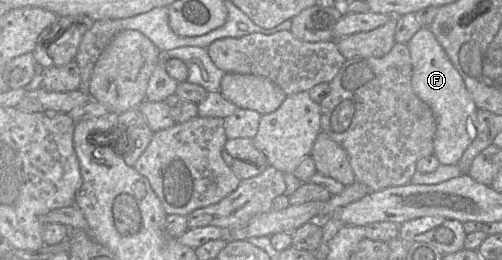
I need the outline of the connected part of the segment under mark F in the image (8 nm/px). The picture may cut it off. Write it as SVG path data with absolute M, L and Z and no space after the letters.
M428 27L419 29L407 44L412 61L412 88L430 106L436 122L433 155L442 165L455 165L477 136L477 106L443 47Z

